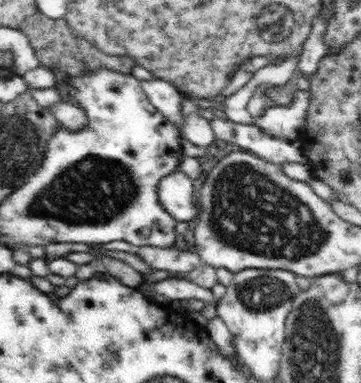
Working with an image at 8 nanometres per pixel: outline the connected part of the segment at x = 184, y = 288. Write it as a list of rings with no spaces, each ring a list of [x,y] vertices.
[[[170,277],[158,283],[151,283],[148,288],[157,295],[166,297],[169,302],[190,301],[196,299],[205,303],[218,303],[210,289],[204,289],[194,282],[186,281],[186,278]]]

